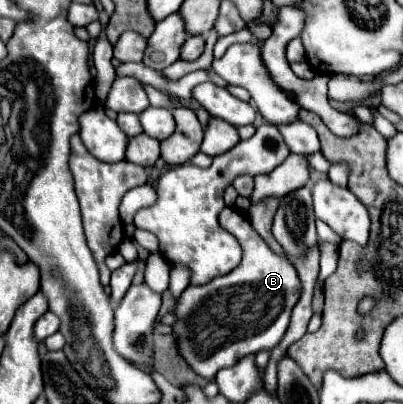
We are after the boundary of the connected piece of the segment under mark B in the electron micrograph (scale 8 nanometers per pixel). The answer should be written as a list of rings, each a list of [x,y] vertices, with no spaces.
[[[226,207],[218,221],[238,239],[242,263],[228,275],[216,277],[206,285],[188,285],[172,309],[176,315],[172,335],[176,337],[178,353],[206,381],[212,381],[220,369],[236,365],[246,355],[276,347],[288,329],[292,307],[300,297],[300,281],[294,265],[286,257],[276,255],[260,239],[252,225],[248,225],[246,215],[234,211],[234,207]]]

